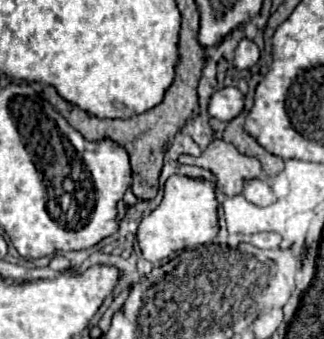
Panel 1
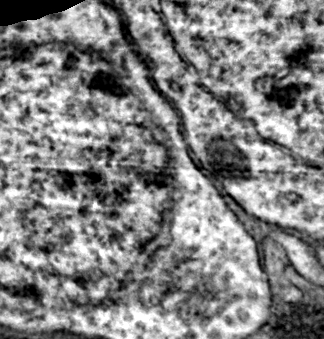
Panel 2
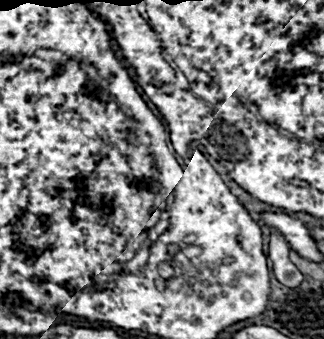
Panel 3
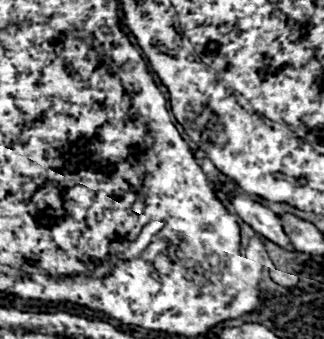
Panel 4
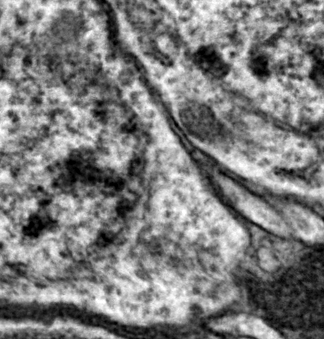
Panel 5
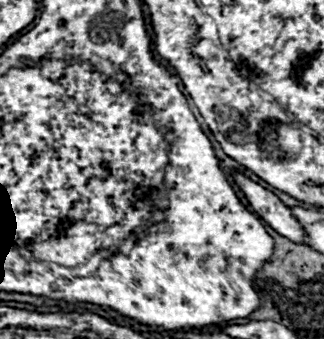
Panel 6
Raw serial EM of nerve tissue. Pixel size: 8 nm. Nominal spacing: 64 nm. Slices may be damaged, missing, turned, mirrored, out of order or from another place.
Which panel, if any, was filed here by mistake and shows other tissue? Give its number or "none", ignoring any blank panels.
1

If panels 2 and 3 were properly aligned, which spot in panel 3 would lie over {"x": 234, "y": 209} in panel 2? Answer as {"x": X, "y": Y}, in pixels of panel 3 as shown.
{"x": 238, "y": 194}

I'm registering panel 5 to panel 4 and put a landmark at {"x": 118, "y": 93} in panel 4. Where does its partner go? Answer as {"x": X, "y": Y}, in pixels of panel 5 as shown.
{"x": 117, "y": 105}

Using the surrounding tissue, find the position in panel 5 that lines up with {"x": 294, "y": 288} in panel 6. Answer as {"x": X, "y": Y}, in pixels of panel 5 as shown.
{"x": 268, "y": 276}

